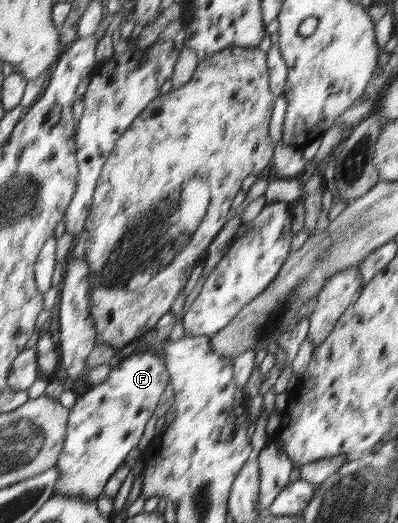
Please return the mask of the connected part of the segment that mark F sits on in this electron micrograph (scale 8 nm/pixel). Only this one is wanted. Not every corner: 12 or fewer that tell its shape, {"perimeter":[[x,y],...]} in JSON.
{"perimeter":[[134,353],[70,410],[54,496],[102,495],[170,383]]}

